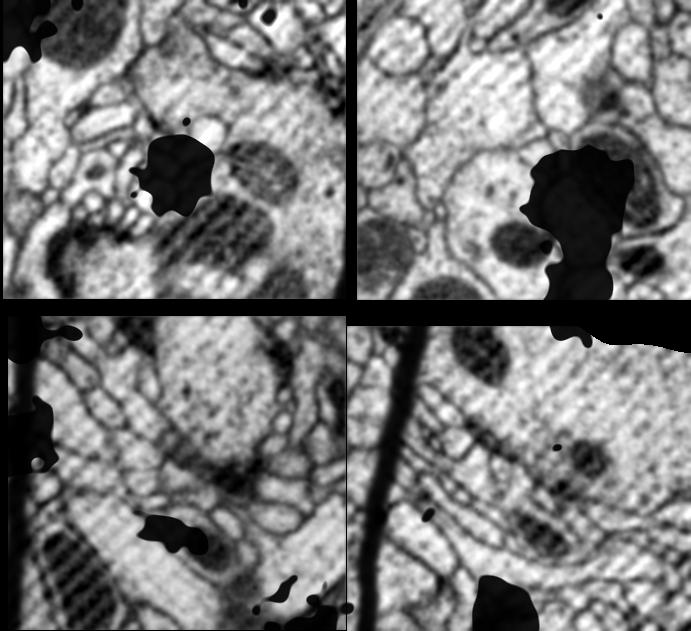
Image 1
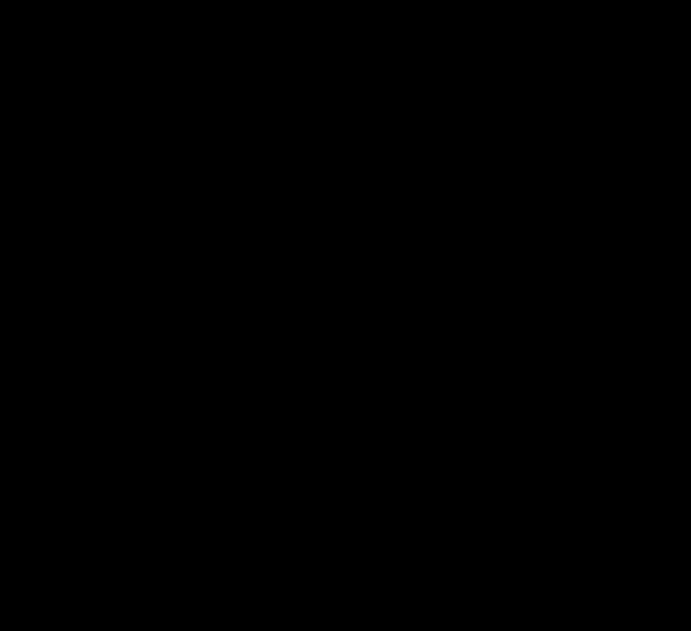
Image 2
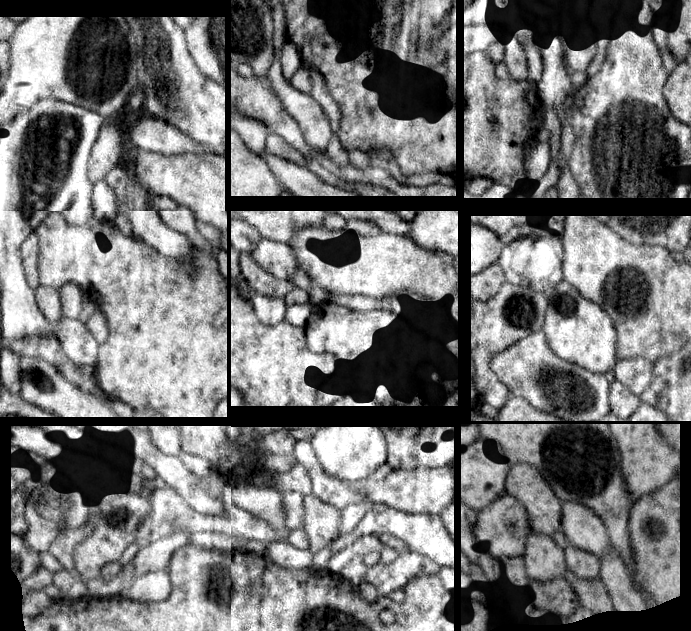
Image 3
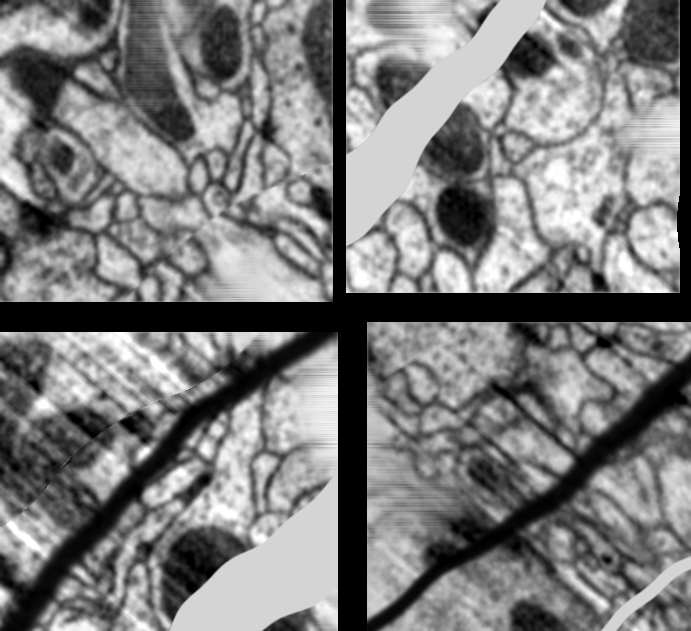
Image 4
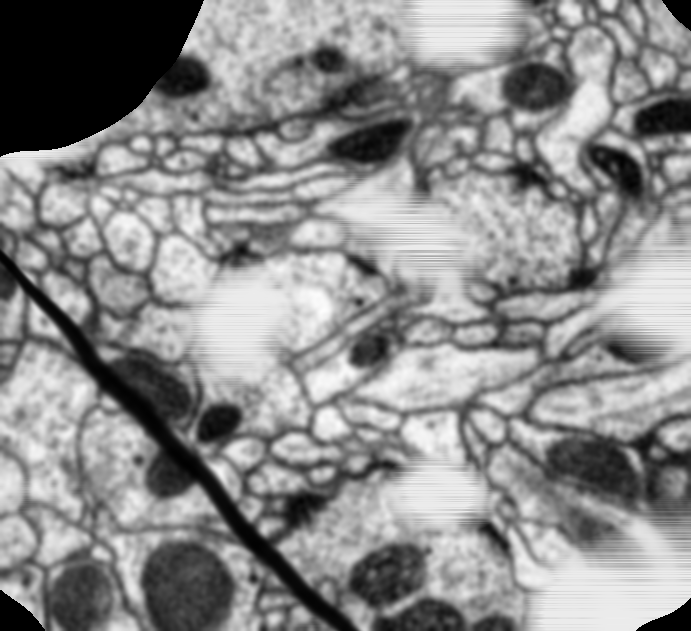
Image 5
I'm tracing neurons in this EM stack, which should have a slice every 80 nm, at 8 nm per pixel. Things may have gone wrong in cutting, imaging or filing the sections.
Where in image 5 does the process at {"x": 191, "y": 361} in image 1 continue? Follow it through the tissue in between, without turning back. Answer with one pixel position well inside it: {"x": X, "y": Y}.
{"x": 503, "y": 229}

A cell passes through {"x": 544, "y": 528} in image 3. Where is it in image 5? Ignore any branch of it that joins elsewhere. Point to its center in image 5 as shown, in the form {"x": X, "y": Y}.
{"x": 122, "y": 293}

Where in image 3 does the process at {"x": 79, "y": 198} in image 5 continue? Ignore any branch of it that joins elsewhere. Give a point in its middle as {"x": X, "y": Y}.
{"x": 557, "y": 596}

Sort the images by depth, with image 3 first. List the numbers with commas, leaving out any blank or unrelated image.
3, 4, 1, 5

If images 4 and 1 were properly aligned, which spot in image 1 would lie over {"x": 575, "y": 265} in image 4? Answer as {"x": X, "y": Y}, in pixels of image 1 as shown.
{"x": 489, "y": 34}

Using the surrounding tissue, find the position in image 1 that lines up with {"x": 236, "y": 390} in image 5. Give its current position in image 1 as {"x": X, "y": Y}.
{"x": 690, "y": 255}

